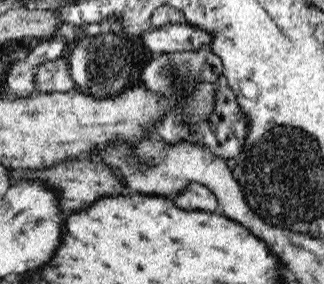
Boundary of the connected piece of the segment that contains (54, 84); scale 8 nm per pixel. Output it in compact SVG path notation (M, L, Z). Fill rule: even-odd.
M64 57L39 64L35 74L35 88L39 92L69 92L76 89L75 81L70 73L70 64Z

